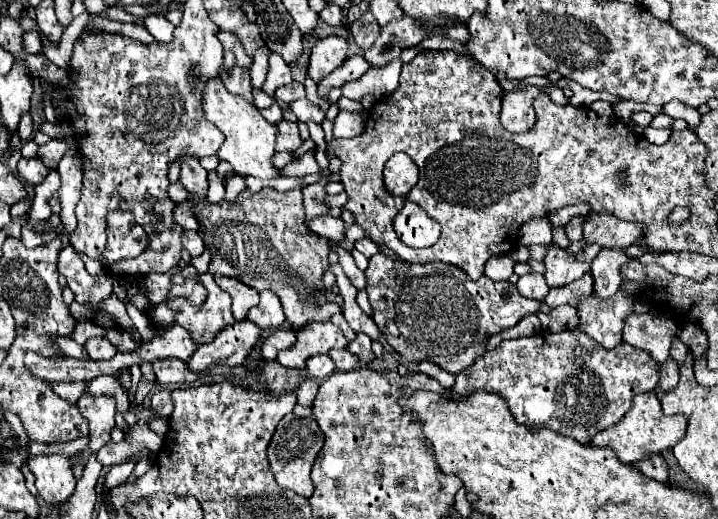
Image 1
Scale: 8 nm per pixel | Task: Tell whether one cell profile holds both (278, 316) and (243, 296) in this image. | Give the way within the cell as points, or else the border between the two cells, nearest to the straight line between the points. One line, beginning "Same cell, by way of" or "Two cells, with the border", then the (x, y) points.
Two cells, with the border (248, 320), (249, 311), (260, 303), (260, 292)

